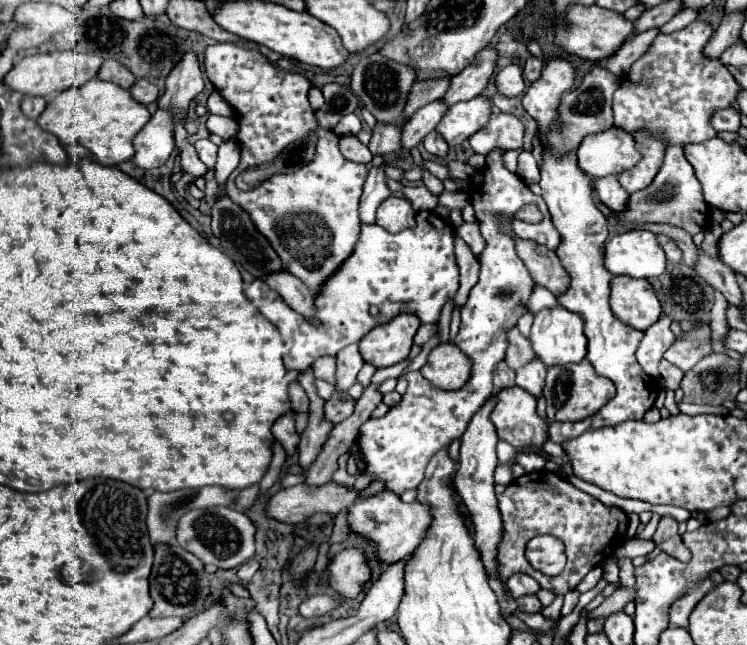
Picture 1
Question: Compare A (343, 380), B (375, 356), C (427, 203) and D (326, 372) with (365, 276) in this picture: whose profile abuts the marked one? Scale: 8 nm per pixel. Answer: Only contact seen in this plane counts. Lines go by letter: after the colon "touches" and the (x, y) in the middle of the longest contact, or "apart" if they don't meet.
A: touches (345, 347)
B: touches (391, 319)
C: touches (425, 210)
D: touches (323, 356)

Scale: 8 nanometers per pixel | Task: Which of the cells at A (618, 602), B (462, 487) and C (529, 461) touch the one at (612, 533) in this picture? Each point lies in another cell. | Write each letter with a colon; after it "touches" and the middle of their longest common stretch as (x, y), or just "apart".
A: apart
B: touches (501, 535)
C: touches (534, 471)

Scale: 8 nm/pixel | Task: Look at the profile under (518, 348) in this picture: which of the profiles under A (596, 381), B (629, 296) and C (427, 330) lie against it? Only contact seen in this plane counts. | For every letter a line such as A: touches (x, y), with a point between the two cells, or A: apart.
A: apart
B: apart
C: apart

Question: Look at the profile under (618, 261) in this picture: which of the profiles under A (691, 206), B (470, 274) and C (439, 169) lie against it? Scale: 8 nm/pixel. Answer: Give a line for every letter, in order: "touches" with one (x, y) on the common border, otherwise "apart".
A: touches (626, 230)
B: apart
C: apart

